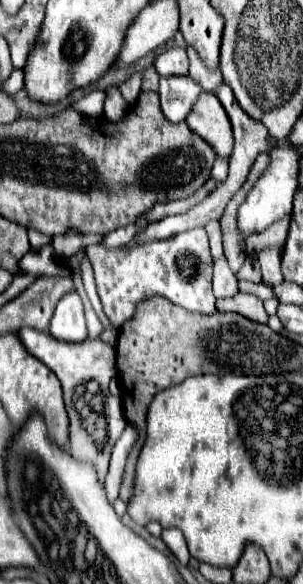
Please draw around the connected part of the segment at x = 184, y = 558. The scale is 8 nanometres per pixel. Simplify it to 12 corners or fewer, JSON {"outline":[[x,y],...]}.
{"outline":[[164,529],[162,541],[180,563],[188,563],[186,539],[178,529]]}

